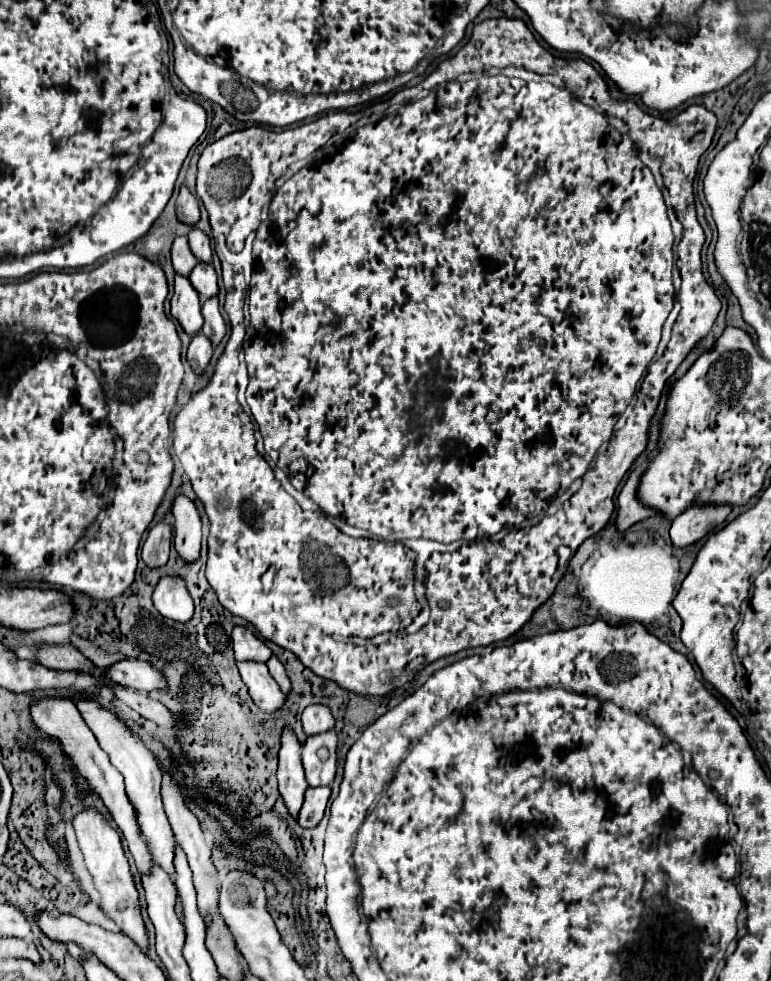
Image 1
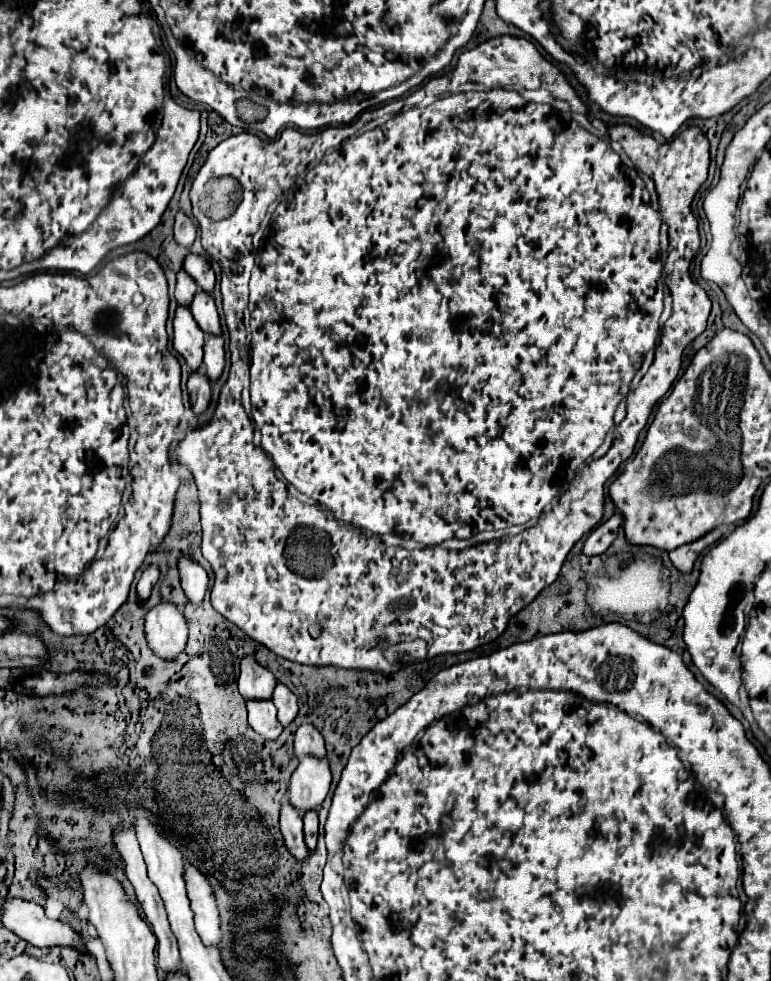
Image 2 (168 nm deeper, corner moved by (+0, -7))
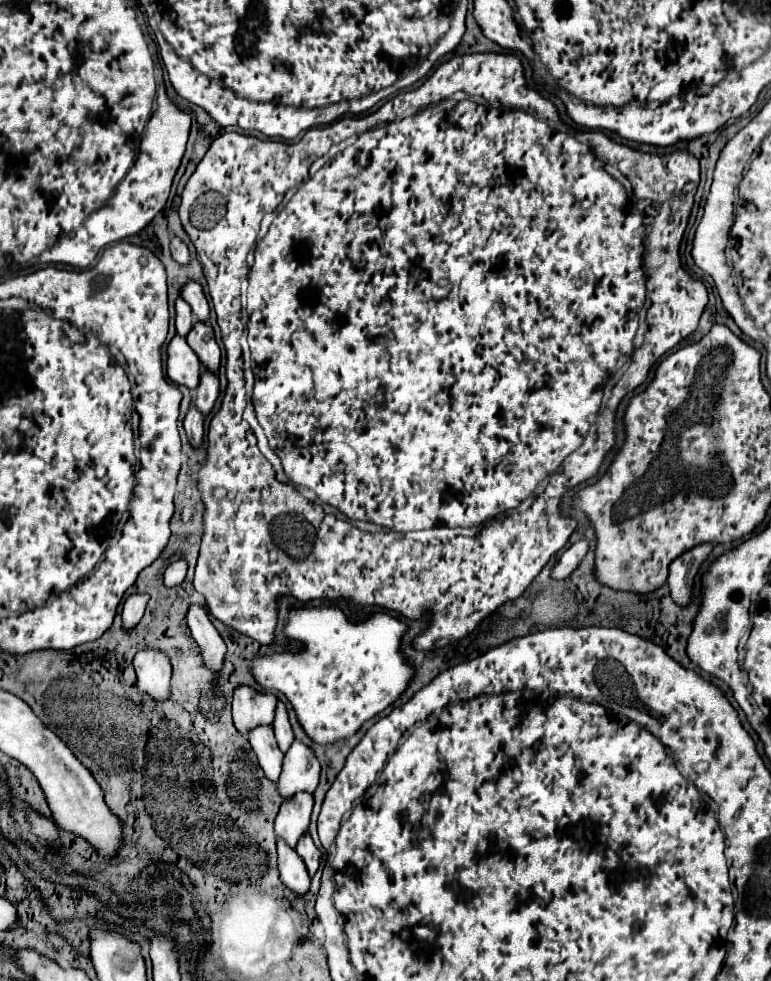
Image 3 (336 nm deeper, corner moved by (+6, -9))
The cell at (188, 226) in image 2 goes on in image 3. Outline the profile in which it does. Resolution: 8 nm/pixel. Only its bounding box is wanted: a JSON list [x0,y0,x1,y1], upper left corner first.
[171,238,189,266]

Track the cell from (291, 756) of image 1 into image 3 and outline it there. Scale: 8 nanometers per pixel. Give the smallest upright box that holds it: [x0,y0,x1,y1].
[277,844,309,896]

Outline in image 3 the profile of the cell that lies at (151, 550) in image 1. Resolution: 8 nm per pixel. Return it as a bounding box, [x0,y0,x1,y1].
[121,594,149,630]

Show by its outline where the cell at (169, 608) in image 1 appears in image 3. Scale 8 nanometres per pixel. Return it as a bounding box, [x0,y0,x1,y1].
[135,650,171,702]

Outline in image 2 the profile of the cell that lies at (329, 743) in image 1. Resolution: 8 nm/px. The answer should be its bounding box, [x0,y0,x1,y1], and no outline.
[289,754,331,814]

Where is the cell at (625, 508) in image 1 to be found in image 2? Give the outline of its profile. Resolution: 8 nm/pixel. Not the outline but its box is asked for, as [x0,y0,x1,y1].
[583,510,623,556]

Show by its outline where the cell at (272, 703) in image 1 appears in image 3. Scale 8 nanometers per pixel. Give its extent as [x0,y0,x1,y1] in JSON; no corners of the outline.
[249,728,283,782]

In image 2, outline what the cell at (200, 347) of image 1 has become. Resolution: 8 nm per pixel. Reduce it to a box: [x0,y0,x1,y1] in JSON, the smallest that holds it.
[187,370,211,414]

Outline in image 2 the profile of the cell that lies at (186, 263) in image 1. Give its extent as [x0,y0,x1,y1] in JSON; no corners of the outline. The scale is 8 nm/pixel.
[175,270,197,306]

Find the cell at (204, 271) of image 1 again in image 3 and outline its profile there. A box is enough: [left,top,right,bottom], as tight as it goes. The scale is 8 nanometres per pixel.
[187,322,221,374]

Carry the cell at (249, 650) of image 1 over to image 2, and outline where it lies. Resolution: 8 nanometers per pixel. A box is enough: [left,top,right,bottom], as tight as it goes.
[237,654,277,700]

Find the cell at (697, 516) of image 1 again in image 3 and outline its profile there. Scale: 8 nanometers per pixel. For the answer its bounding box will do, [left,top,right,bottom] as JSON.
[669,544,711,606]

